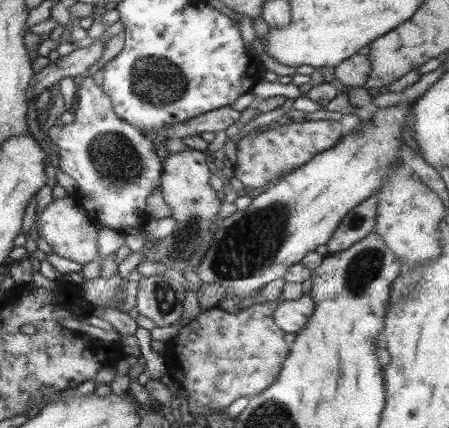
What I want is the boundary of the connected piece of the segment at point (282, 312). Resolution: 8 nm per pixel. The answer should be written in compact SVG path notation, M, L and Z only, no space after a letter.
M302 295L298 300L284 300L273 316L274 322L284 333L298 335L304 325L308 325L314 309L313 298L309 295Z

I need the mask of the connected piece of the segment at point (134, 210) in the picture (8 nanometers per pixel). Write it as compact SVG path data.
M86 73L78 81L77 102L73 109L74 121L69 125L54 125L49 133L52 142L60 148L60 168L76 180L78 190L75 197L96 227L106 226L118 232L126 226L143 228L149 219L146 198L156 188L160 188L163 173L163 163L155 151L156 145L114 112L111 98L101 89L102 86L96 84L92 75Z

